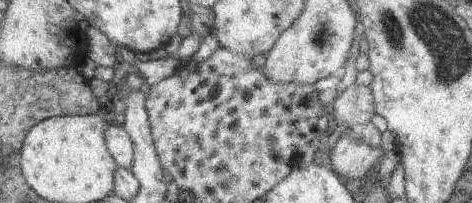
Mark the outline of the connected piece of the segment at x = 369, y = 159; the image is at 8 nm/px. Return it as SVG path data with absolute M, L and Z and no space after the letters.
M345 134L336 142L331 153L332 170L348 182L364 179L378 158L385 154L382 148L372 148L366 140L354 140Z

